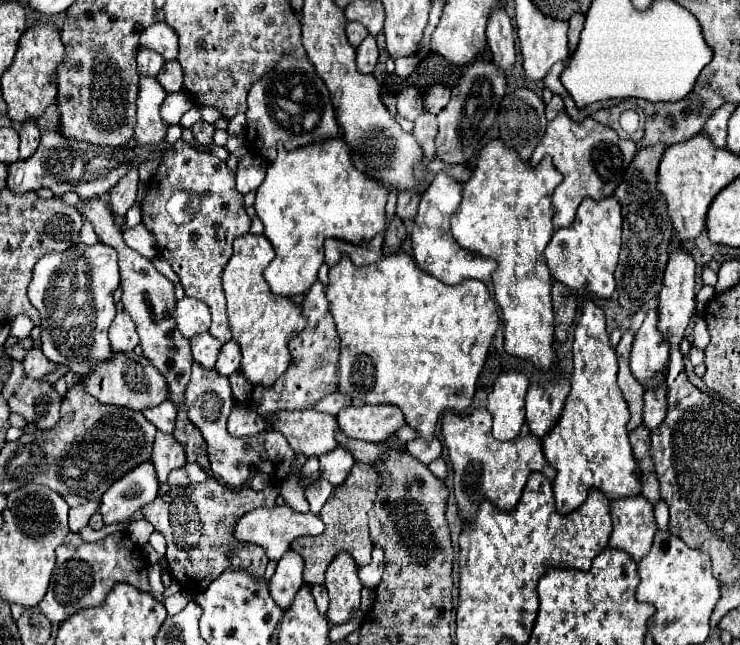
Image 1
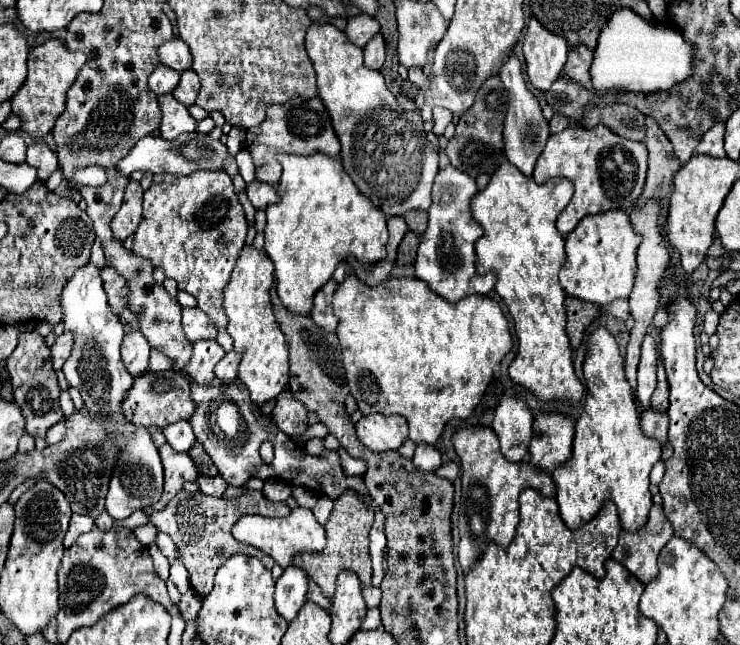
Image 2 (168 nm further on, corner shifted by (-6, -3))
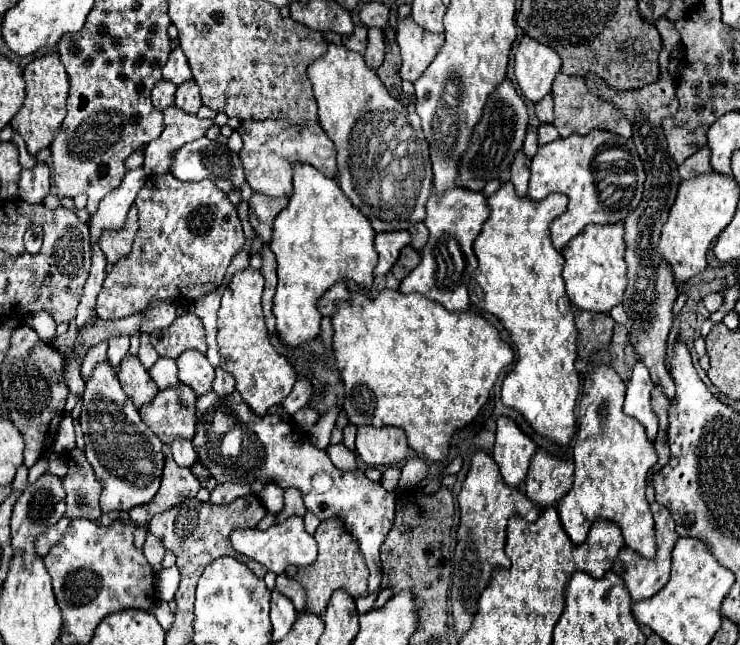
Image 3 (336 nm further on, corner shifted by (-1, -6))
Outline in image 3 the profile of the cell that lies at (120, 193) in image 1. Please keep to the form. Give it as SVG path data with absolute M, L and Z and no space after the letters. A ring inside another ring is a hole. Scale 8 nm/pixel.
M133 206L129 210L129 216L127 216L127 222L125 222L125 228L121 232L105 232L105 236L101 236L101 250L107 258L109 264L115 264L117 260L125 258L129 252L131 252L131 246L133 246L133 238L139 230L139 224L137 224L137 208Z

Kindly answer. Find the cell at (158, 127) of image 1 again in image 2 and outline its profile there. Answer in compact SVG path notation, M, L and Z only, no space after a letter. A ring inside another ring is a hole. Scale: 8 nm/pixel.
M160 95L158 103L160 103L160 109L162 109L160 137L176 139L180 133L196 131L196 121L190 117L186 105L176 101L172 95Z

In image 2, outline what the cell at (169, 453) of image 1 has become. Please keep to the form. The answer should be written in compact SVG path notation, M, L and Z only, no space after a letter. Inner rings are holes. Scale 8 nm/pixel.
M164 443L158 451L164 465L164 493L154 509L162 509L182 489L186 481L196 481L198 477L198 469L186 453L174 451L168 443Z

